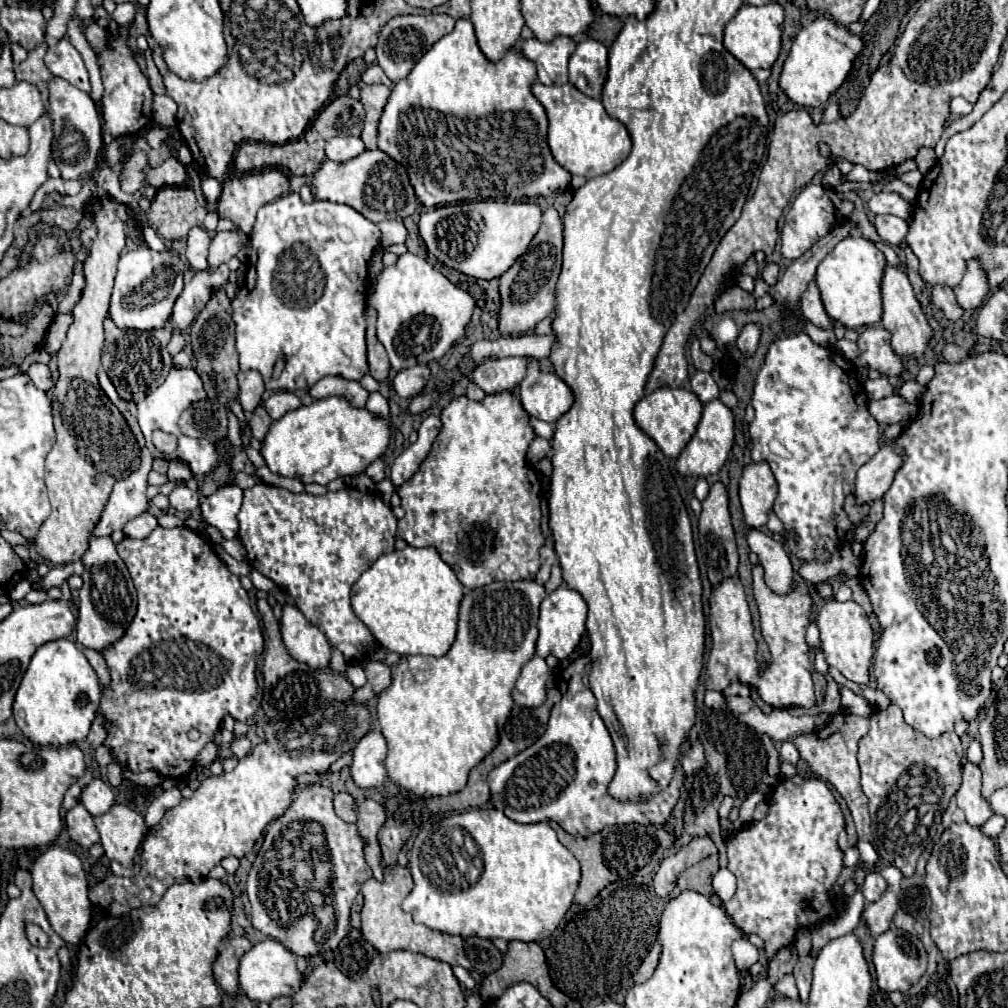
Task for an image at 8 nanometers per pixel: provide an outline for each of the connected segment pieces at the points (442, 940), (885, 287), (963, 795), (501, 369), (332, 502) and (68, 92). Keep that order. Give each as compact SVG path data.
M383 866L385 878L383 882L377 882L375 878L363 883L361 894L365 896L365 906L361 912L361 934L367 942L375 946L379 952L393 952L393 950L409 950L419 952L429 958L447 962L451 966L459 966L461 962L461 940L449 934L435 932L427 926L415 924L409 914L401 910L401 900L413 890L413 878L409 868L403 866Z
M887 266L881 290L883 290L883 320L881 320L881 324L891 332L891 348L895 350L895 354L899 354L903 358L905 356L921 358L929 340L933 338L933 328L929 326L925 312L923 312L919 300L915 298L911 282L907 280L907 276L903 272L899 272L893 266Z
M969 762L963 766L963 782L957 790L957 804L965 812L967 822L971 826L981 828L993 816L989 802L981 796L981 770L979 770L979 766L969 764Z
M525 356L487 360L485 364L473 370L471 380L475 380L475 384L481 386L487 394L513 390L513 386L517 386L525 378L529 360L531 358L525 358Z
M261 482L245 490L243 506L237 514L237 520L239 540L247 550L249 564L271 578L277 586L285 588L303 616L327 636L333 648L343 652L349 664L367 660L369 648L377 640L351 608L351 586L379 556L395 550L397 518L381 500L381 496L363 494L357 488L343 488L339 492L327 492L323 496L313 496L309 492L295 494L285 488L267 486Z
M53 78L49 84L49 116L53 118L53 154L51 158L61 170L61 178L65 180L77 180L81 174L91 174L89 180L99 184L103 190L107 190L113 198L117 198L123 204L129 204L133 196L121 192L119 186L119 170L109 166L99 166L99 152L103 148L101 138L101 116L97 112L95 102L87 92L81 92L79 88L71 86L69 82L61 78Z

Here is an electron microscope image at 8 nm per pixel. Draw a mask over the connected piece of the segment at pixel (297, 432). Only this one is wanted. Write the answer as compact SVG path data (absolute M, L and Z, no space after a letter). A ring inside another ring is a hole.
M341 396L315 400L311 406L301 406L287 412L269 428L261 456L271 472L299 478L301 482L317 482L327 486L339 476L355 476L373 460L381 458L389 446L389 420L371 414L367 408L355 408Z

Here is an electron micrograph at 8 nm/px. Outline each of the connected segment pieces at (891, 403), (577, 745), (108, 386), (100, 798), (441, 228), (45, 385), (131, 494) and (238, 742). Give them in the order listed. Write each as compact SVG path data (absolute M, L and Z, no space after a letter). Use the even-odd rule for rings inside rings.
M893 394L893 396L883 398L883 400L873 400L869 404L869 410L879 424L911 422L917 416L917 404L909 404L899 394Z
M577 658L561 672L557 688L563 698L553 706L545 734L527 750L489 772L491 802L515 822L535 824L555 820L565 832L581 838L597 834L611 824L665 824L685 780L683 768L675 768L675 776L665 792L631 802L609 796L607 788L617 770L615 748L609 730L597 712L597 700L581 678L589 662L589 658Z
M102 370L98 372L98 381L107 397L115 406L117 406L117 408L119 408L119 406L121 406L122 399L119 397L114 385L110 381L105 371Z
M93 780L89 786L81 792L81 804L89 810L89 814L99 816L109 812L109 808L115 804L115 794L111 786L107 786L103 780Z
M459 202L421 214L419 234L439 262L473 278L499 278L527 250L541 224L541 206L535 202Z
M31 364L29 370L27 370L27 374L29 374L29 378L33 380L33 384L39 390L53 388L53 380L51 380L51 372L49 372L47 364Z
M147 447L141 450L141 468L135 470L127 480L115 484L111 498L103 510L101 520L97 522L93 534L109 536L115 530L123 530L123 526L149 510L147 498L147 474L152 470L153 457Z
M247 736L235 738L235 740L231 742L231 750L233 750L233 754L235 754L237 758L243 758L243 756L251 750L251 742L249 742L249 738L247 738Z

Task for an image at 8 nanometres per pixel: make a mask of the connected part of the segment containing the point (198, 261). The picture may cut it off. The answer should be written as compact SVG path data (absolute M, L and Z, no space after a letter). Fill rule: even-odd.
M193 226L187 240L187 252L185 258L189 260L193 270L205 270L207 268L207 254L209 254L211 234L203 226Z

